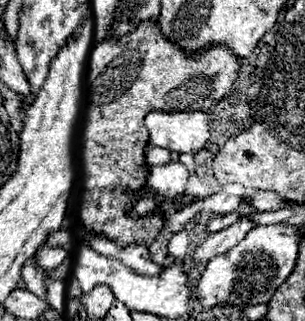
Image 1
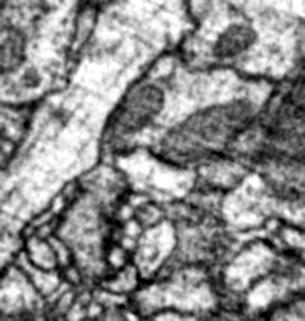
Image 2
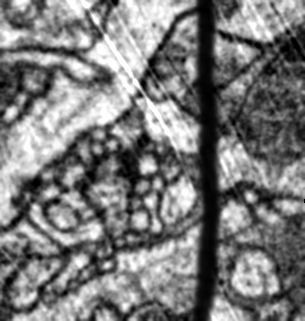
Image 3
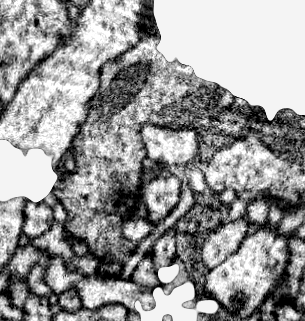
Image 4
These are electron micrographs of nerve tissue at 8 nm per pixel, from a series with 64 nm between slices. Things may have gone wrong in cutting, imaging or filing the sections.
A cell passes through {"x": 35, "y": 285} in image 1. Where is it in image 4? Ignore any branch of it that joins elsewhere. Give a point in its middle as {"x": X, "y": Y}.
{"x": 7, "y": 309}

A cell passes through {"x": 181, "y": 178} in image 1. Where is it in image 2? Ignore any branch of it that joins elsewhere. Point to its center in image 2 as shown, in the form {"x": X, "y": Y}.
{"x": 156, "y": 245}

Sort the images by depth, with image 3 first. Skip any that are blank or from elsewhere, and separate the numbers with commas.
3, 2, 4, 1

